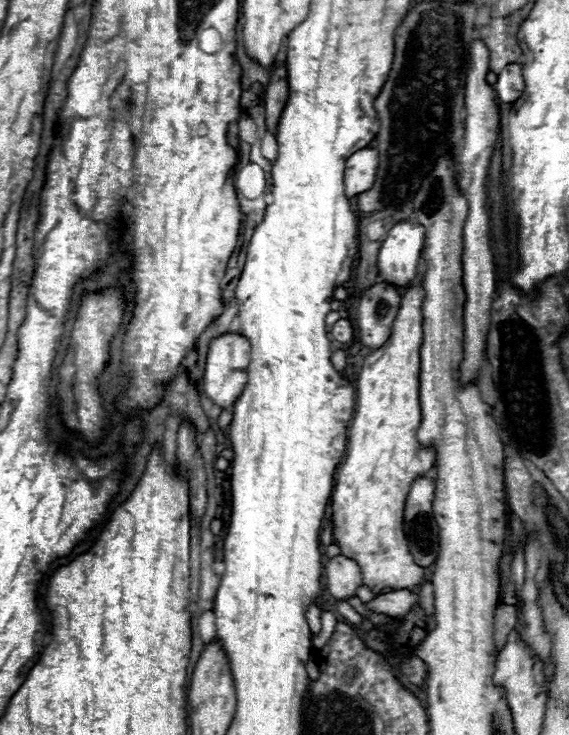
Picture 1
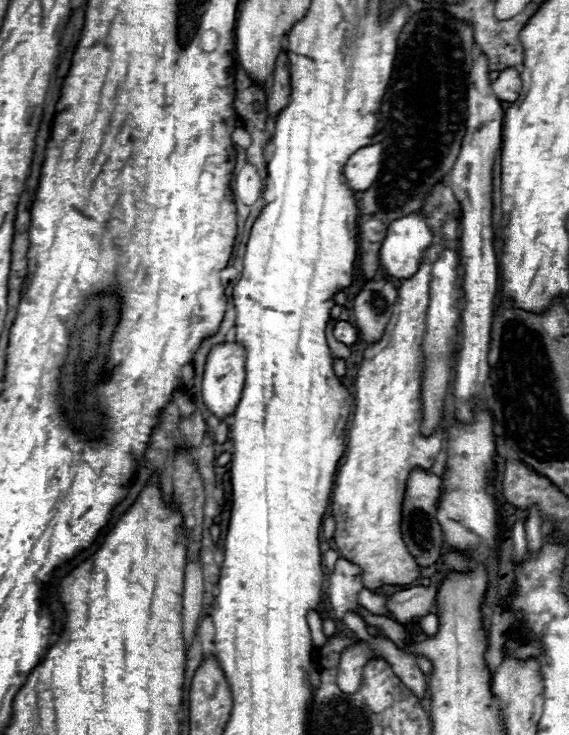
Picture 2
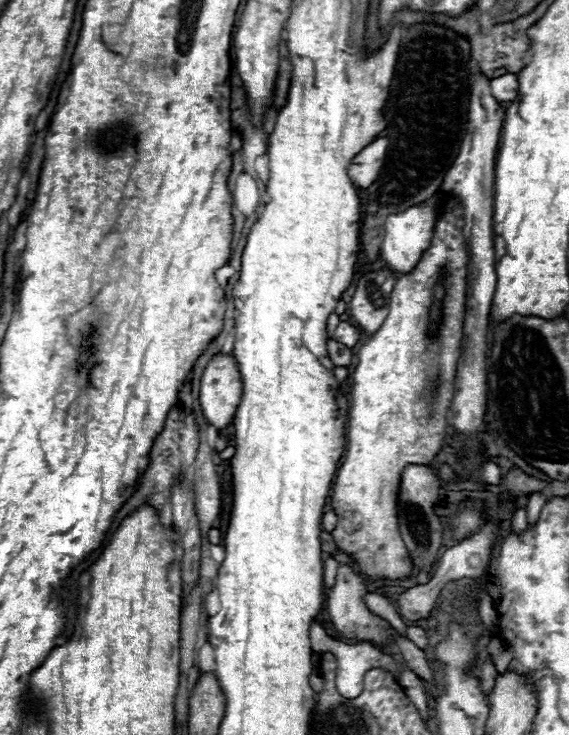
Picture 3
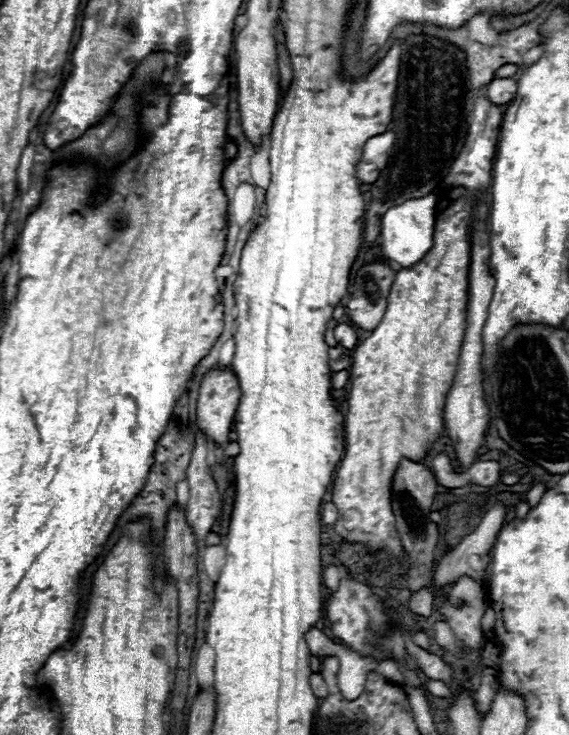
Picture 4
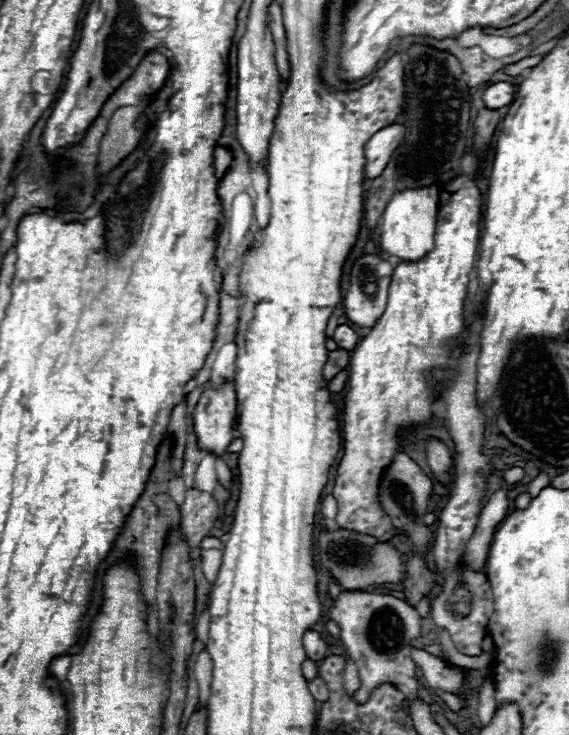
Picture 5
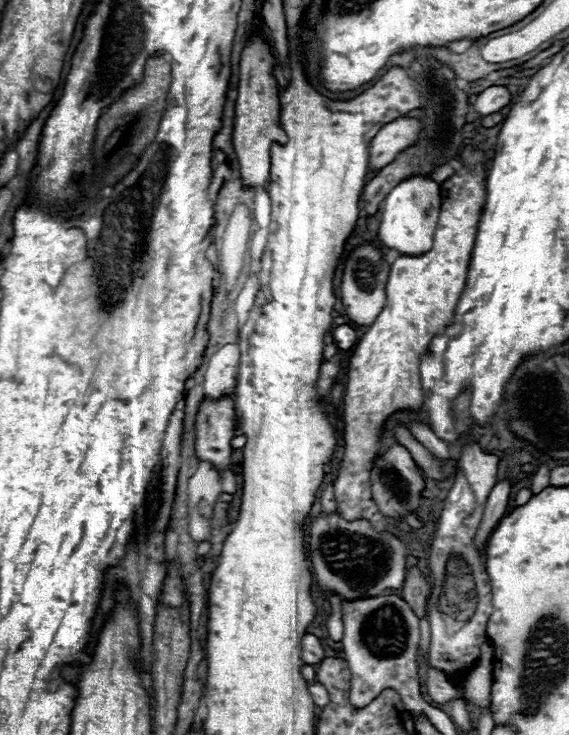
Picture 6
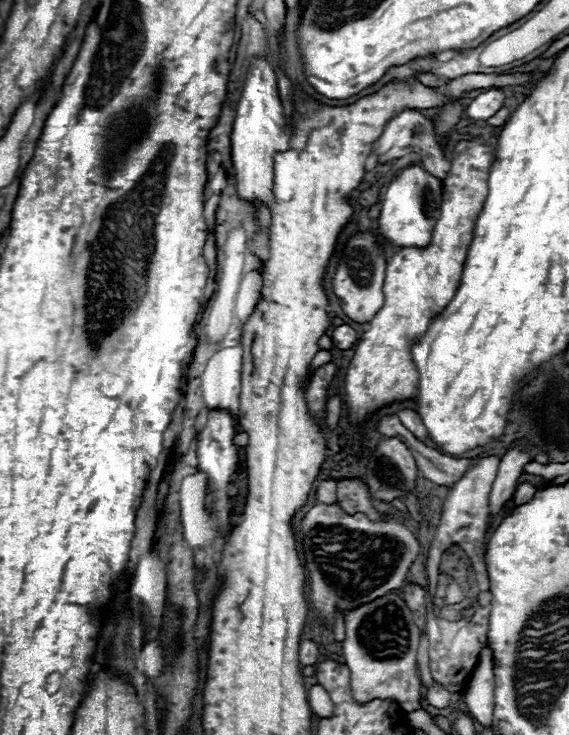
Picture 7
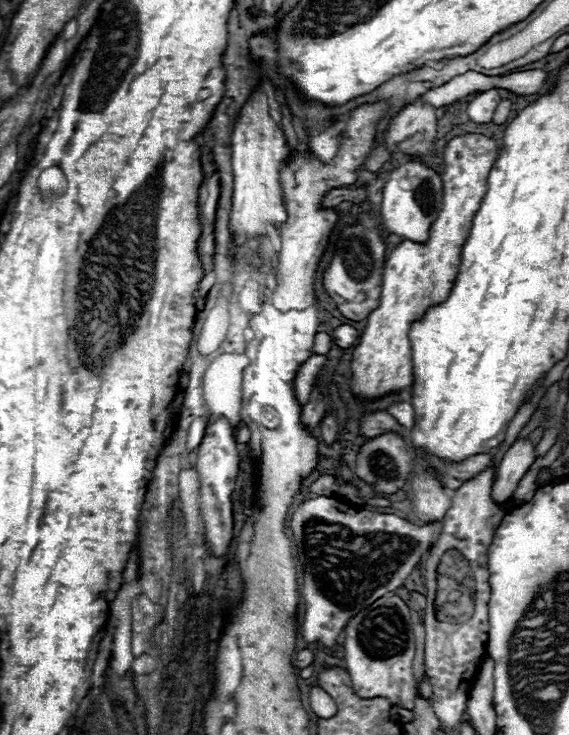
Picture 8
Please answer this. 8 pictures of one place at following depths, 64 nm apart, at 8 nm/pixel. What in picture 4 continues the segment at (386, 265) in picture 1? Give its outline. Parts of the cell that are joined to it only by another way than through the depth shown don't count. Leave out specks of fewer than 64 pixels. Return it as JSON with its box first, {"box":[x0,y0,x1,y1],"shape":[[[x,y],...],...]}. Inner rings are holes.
{"box":[380,192,438,268],"shape":[[[432,192],[422,198],[410,198],[402,204],[392,206],[382,216],[380,243],[381,252],[386,258],[396,260],[402,268],[414,266],[434,244],[434,224],[436,224],[436,210],[438,210],[438,192]]]}

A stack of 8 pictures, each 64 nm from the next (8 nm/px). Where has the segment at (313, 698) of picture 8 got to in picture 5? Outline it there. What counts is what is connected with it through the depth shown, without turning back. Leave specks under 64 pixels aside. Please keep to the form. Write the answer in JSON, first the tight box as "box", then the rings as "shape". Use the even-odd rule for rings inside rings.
{"box":[308,678,328,702],"shape":[[[314,678],[312,682],[308,682],[308,688],[310,688],[310,694],[314,696],[316,702],[326,702],[328,700],[328,688],[326,688],[322,678]]]}

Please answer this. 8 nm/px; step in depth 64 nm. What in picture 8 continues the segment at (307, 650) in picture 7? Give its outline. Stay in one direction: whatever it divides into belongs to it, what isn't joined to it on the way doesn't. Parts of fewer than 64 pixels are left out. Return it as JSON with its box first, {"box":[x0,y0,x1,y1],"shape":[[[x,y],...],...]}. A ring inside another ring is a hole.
{"box":[294,648,313,668],"shape":[[[309,648],[302,649],[296,653],[294,658],[294,666],[296,668],[306,668],[313,662],[313,652]]]}

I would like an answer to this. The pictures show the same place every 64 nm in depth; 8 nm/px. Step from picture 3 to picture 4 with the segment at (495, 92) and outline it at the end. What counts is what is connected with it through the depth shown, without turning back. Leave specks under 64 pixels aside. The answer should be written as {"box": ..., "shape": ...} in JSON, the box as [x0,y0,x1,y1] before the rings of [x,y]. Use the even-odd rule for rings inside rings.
{"box":[488,78,516,106],"shape":[[[496,78],[488,84],[488,100],[496,106],[512,102],[516,96],[516,82],[510,78]]]}

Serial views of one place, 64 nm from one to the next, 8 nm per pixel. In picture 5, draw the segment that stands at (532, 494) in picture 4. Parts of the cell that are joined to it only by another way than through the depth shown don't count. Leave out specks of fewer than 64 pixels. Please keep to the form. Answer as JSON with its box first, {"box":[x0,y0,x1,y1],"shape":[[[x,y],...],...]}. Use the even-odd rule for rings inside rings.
{"box":[528,472,550,496],"shape":[[[540,472],[540,474],[530,482],[528,492],[530,492],[530,496],[538,496],[538,494],[540,494],[540,490],[542,490],[542,488],[546,488],[546,486],[550,486],[550,478],[548,478],[548,474],[546,474],[546,472]]]}

